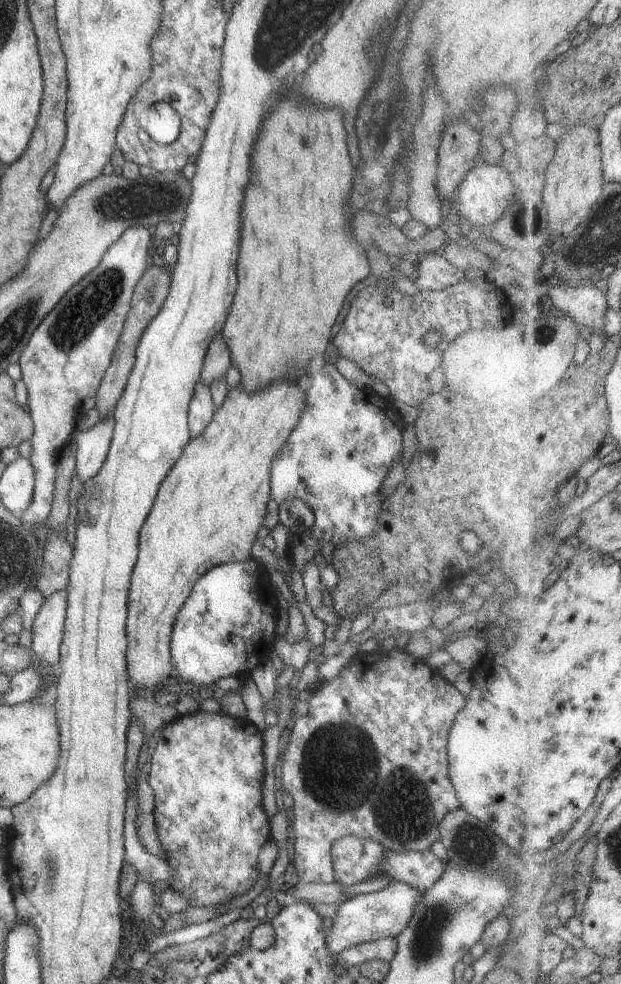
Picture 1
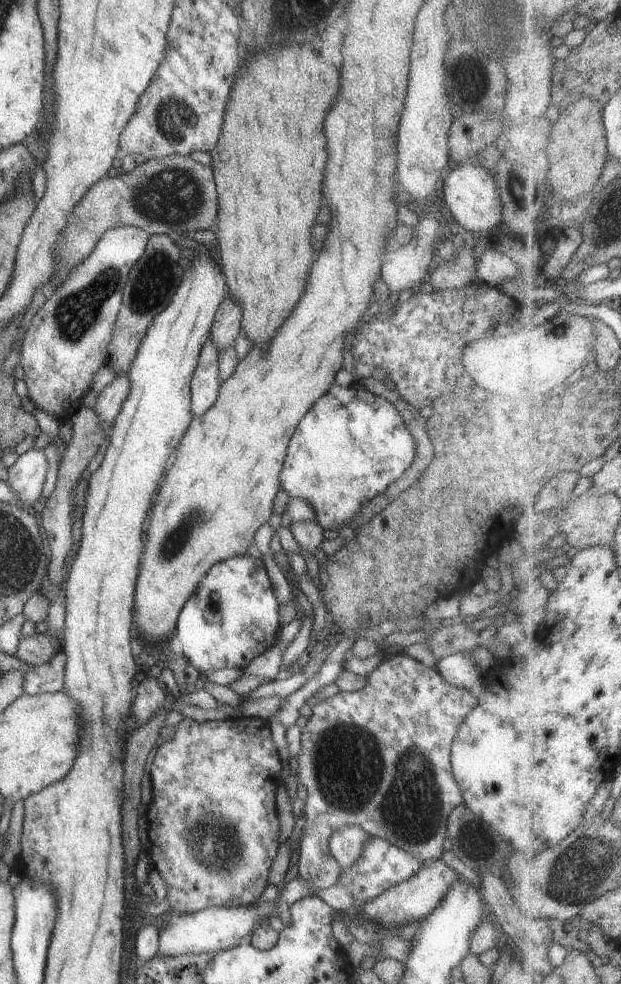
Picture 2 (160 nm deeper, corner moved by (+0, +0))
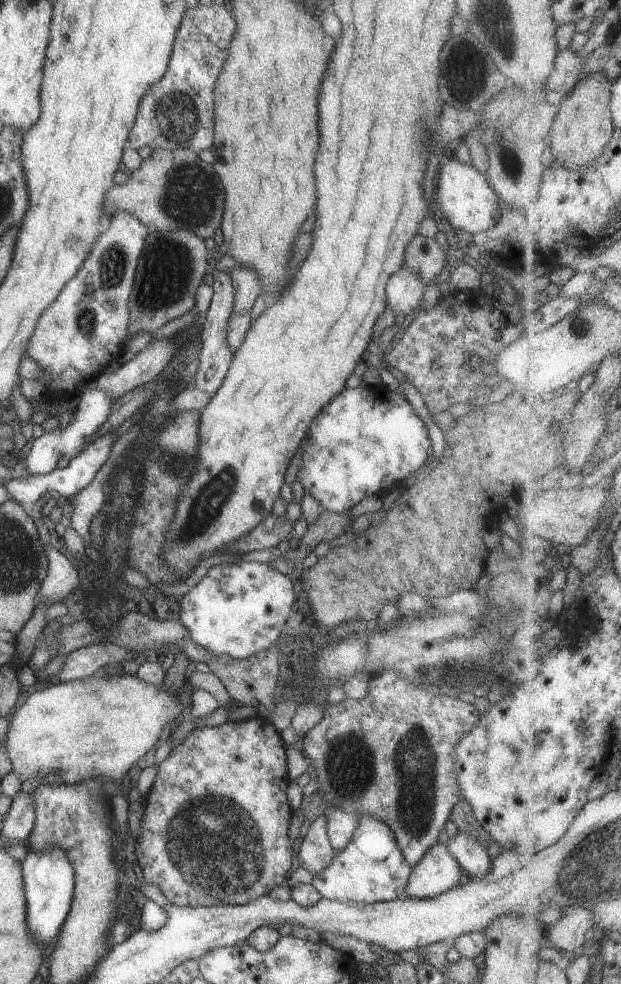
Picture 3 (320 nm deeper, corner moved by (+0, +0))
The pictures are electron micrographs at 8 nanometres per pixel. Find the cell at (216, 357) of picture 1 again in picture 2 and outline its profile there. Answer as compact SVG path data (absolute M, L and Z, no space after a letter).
M227 295L215 312L209 334L209 340L213 342L218 353L227 346L234 345L234 340L240 332L240 321L241 308Z

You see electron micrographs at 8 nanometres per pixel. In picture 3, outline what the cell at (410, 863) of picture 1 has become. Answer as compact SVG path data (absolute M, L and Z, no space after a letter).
M367 814L357 815L356 817L357 826L355 832L351 834L349 842L343 850L334 852L331 857L333 862L321 874L313 876L311 886L317 890L322 899L328 899L329 901L377 903L403 898L405 886L411 873L411 866L403 859L391 830L383 822L379 822L377 818L371 818Z

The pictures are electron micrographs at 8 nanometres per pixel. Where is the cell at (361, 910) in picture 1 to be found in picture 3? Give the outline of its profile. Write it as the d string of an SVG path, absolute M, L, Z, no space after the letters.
M435 843L417 864L411 866L404 894L407 898L433 898L455 888L459 878L459 864L445 846Z

